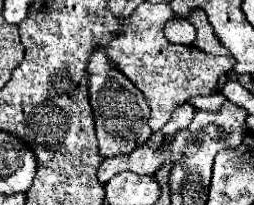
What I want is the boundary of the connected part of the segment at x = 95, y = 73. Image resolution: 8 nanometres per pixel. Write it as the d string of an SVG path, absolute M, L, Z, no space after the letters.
M104 48L94 50L94 54L88 62L88 68L90 68L88 70L88 74L90 74L90 104L94 108L100 156L112 158L112 156L124 156L124 154L134 152L134 148L142 146L152 136L152 128L148 126L150 106L146 104L142 92L124 74L120 74L114 68L114 64L110 64Z

